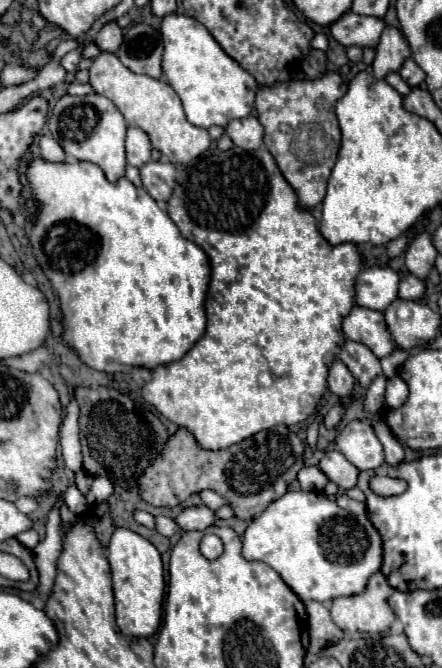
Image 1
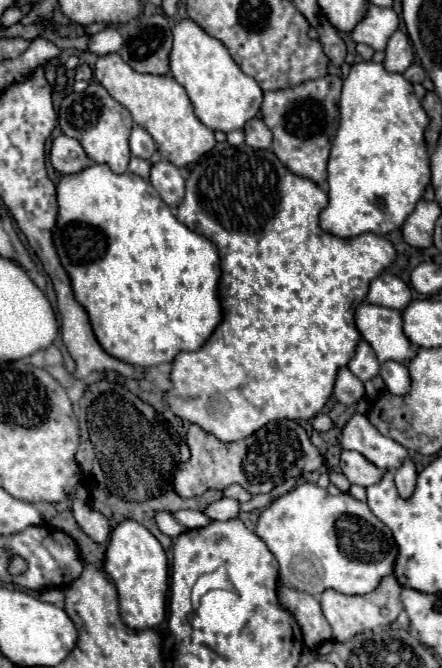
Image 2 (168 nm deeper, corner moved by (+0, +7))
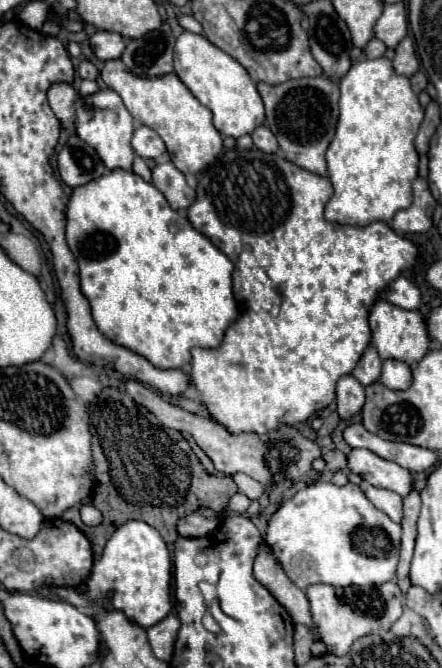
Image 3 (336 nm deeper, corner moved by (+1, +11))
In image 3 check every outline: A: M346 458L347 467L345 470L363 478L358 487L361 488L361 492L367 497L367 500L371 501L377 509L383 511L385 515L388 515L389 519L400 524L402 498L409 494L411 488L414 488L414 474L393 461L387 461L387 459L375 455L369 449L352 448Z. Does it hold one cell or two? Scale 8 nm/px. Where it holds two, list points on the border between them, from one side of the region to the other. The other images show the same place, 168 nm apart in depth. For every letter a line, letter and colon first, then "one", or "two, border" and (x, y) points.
A: two, border (363, 480), (375, 486), (394, 490), (401, 498)

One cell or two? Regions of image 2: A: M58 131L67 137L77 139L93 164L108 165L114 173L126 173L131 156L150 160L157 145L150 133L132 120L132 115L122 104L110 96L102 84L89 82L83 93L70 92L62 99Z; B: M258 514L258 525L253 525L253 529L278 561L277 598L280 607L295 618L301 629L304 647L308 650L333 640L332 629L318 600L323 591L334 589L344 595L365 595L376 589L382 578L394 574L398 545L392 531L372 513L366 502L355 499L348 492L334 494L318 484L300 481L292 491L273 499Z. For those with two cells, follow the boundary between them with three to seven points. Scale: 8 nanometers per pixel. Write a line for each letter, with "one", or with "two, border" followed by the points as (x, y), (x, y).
A: two, border (135, 124), (131, 128), (128, 137), (128, 147), (131, 155)
B: two, border (279, 582), (290, 588), (307, 592), (317, 599)

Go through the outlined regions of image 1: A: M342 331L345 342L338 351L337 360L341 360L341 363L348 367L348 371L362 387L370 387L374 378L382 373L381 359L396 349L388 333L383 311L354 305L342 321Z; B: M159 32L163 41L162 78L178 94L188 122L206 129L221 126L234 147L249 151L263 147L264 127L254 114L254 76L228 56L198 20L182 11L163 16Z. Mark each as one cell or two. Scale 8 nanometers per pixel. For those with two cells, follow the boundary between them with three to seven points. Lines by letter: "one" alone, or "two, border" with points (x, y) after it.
A: two, border (345, 339), (360, 341), (380, 359)
B: two, border (253, 114), (233, 118), (223, 127)

